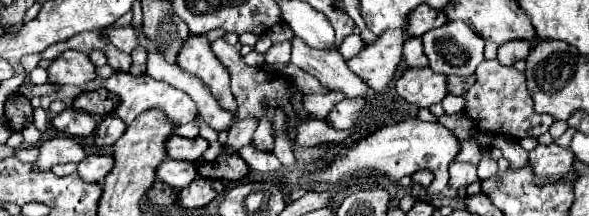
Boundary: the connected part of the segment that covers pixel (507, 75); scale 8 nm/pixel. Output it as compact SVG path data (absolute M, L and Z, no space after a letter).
M497 58L483 60L479 64L475 72L475 84L463 94L463 100L465 100L463 112L475 122L479 130L491 134L505 134L511 138L525 138L525 136L539 138L555 122L553 116L535 112L533 100L529 98L525 86L525 74L515 70L513 66L503 66Z

